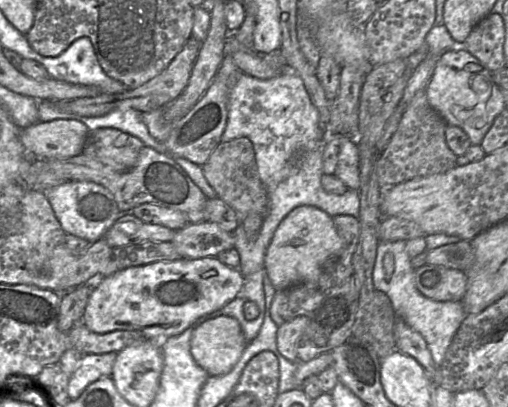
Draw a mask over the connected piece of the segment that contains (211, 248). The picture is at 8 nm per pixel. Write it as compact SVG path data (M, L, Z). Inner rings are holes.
M188 223L176 230L171 240L182 259L216 257L220 252L234 248L231 233L215 223Z

